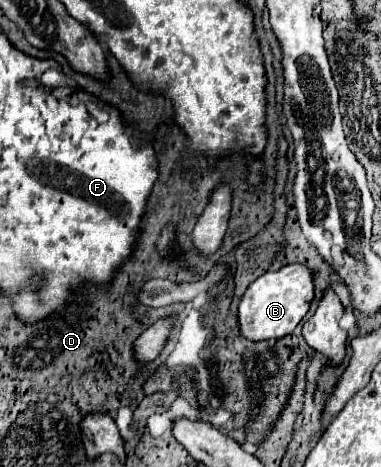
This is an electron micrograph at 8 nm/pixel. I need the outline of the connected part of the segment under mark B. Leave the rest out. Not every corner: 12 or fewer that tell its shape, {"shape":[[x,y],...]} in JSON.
{"shape":[[283,265],[255,279],[241,335],[281,339],[313,301],[311,269]]}

